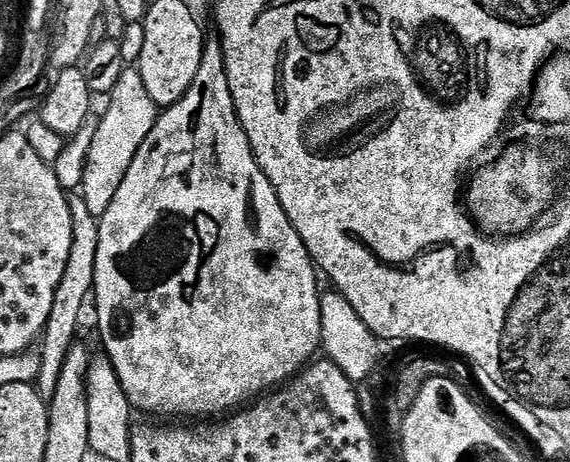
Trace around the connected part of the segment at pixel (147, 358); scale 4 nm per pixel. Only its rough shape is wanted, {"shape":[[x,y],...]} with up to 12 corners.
{"shape":[[220,37],[99,219],[134,411],[221,416],[322,349],[319,274]]}

